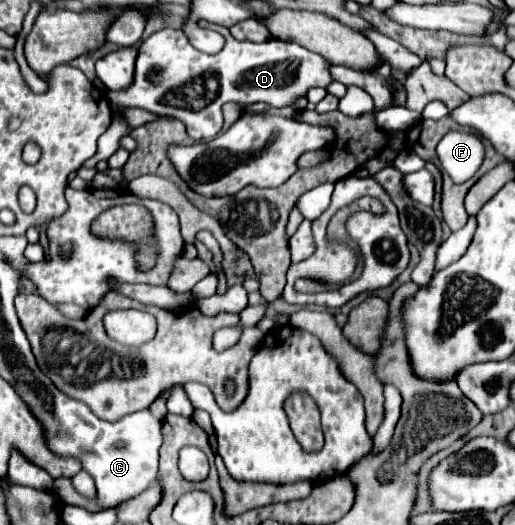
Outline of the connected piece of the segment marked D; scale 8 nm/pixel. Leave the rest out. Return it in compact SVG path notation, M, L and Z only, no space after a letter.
M200 20L200 28L208 28L214 32L220 32L226 40L224 48L218 54L204 54L196 50L188 36L182 30L164 28L156 34L152 34L148 40L140 46L140 56L136 60L136 76L128 90L120 92L106 92L112 106L130 106L130 108L144 108L148 112L160 114L160 116L172 116L186 124L186 130L190 138L194 140L212 140L222 130L222 106L226 102L238 102L242 106L254 104L254 102L266 102L272 108L286 108L292 106L298 98L304 98L306 92L314 86L326 88L330 82L334 82L330 74L330 62L322 58L320 54L314 54L294 42L278 42L276 38L270 38L268 42L254 44L254 42L240 42L236 38L230 38L228 28L222 28L218 24Z

